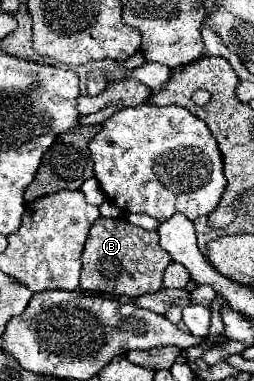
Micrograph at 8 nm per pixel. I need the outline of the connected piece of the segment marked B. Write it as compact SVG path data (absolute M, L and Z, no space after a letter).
M99 217L89 229L81 261L83 269L79 287L83 291L135 299L145 293L157 293L163 287L163 271L171 263L171 257L159 247L159 235L155 231L135 227L125 217Z

